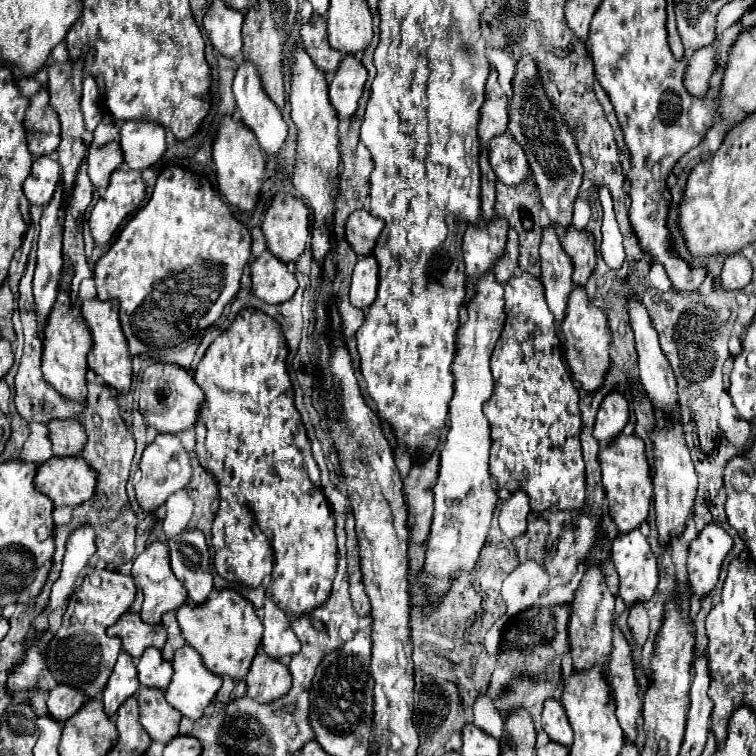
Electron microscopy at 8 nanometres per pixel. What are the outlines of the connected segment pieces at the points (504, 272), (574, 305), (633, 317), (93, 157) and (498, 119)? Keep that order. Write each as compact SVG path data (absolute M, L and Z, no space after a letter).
M509 228L509 234L507 234L507 248L503 252L503 260L499 260L499 264L493 268L497 280L501 284L505 284L517 270L517 256L519 256L519 250L517 250L519 242L517 242L517 232L513 228Z
M573 288L567 304L567 314L561 324L561 334L563 334L563 348L565 348L565 362L569 366L569 372L573 380L577 380L583 390L595 392L603 380L605 374L609 372L611 366L611 356L609 356L609 344L611 344L611 334L607 326L607 314L591 304L583 288Z
M631 294L627 298L627 312L629 312L629 324L631 324L631 330L635 334L635 348L637 348L637 356L639 356L639 372L641 372L641 382L647 390L647 396L651 398L651 402L655 406L661 406L661 408L677 408L677 384L675 384L675 376L673 376L673 370L665 358L665 354L661 352L661 346L659 346L659 340L657 340L657 332L655 328L651 326L651 320L649 320L649 314L645 310L645 306L639 302L639 298L635 294Z
M101 122L87 148L87 166L93 186L107 188L111 172L115 172L121 164L123 154L119 148L119 128L113 122Z
M491 70L487 84L485 84L485 102L481 106L481 118L479 118L479 138L483 144L487 144L493 136L505 134L509 122L507 114L507 96L503 88L497 82L497 72Z

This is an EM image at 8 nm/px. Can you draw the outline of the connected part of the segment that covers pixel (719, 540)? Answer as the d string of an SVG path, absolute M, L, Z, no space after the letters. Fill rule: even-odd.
M707 524L689 544L687 572L693 596L705 598L719 580L721 564L733 546L733 538L717 524Z

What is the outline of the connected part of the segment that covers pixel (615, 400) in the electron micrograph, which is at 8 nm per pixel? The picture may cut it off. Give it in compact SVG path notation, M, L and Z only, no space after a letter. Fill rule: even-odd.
M617 390L609 392L597 412L597 420L593 426L595 440L603 444L609 444L611 440L615 440L615 434L619 434L625 428L627 418L629 418L629 406L625 396Z

